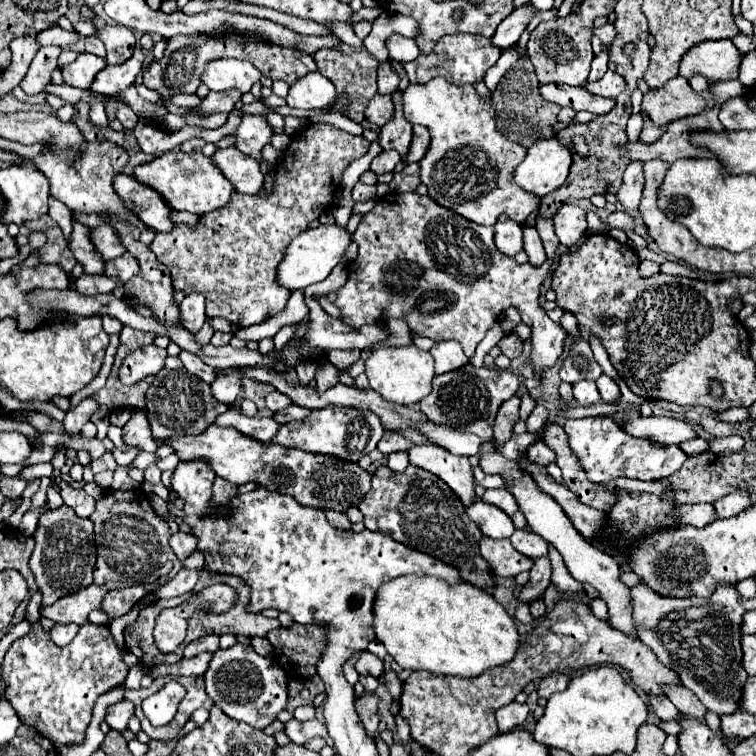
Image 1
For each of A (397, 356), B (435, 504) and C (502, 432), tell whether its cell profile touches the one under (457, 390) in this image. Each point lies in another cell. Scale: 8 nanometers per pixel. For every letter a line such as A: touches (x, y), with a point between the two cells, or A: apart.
A: touches (430, 391)
B: apart
C: touches (497, 412)

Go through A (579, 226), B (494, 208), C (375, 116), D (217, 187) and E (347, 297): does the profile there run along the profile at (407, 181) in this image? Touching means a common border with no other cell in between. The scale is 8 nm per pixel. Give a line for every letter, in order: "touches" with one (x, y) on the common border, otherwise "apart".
A: apart
B: touches (419, 173)
C: apart
D: apart
E: touches (403, 192)

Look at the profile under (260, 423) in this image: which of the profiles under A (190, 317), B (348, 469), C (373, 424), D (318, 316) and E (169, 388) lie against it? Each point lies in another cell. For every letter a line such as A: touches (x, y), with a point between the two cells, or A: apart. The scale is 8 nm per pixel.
A: apart
B: touches (242, 433)
C: touches (276, 432)
D: apart
E: touches (221, 413)

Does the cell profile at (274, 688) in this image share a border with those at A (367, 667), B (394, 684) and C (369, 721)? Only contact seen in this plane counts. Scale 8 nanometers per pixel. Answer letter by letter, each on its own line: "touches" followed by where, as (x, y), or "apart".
A: apart
B: apart
C: apart

